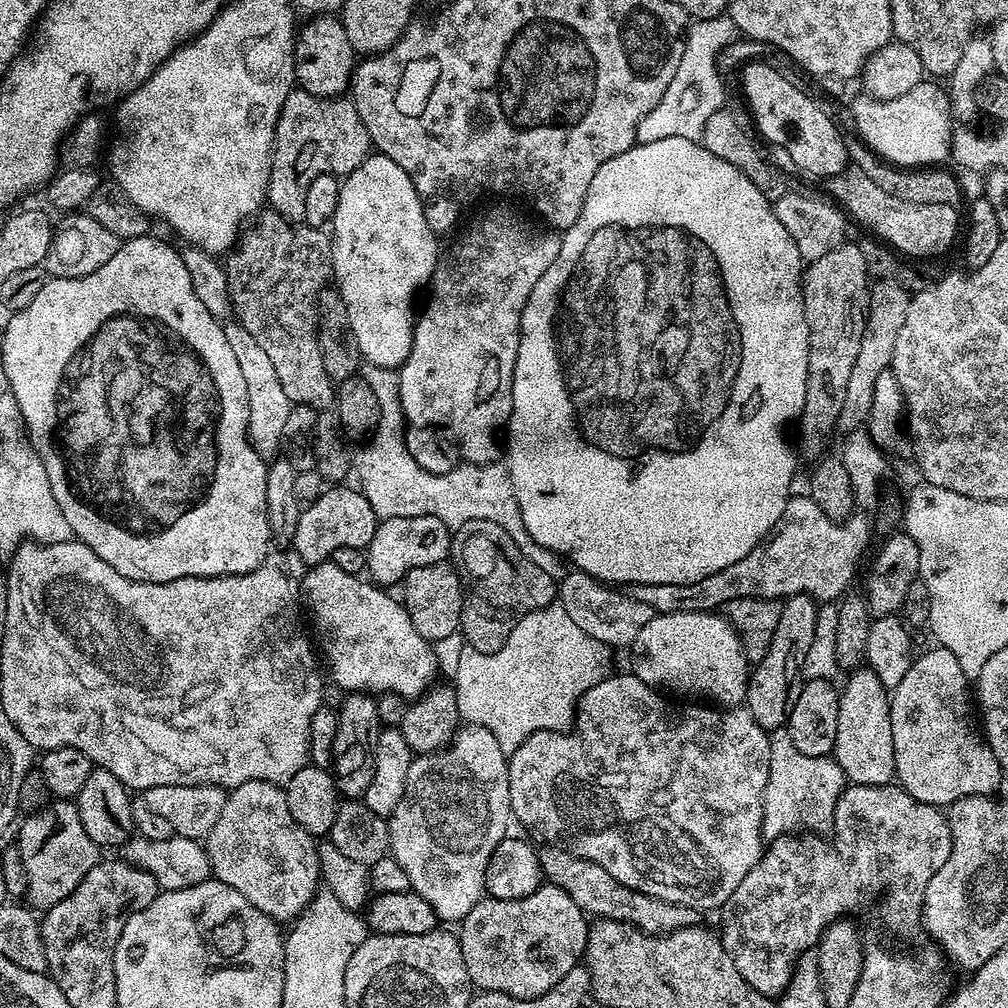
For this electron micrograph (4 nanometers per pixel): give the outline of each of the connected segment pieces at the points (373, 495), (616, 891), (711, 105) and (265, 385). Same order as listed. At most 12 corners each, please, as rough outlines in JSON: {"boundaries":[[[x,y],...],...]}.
{"boundaries":[[[365,363],[380,421],[351,453],[380,520],[489,520],[550,578],[530,538],[507,463],[422,470],[404,441],[400,378]],[[539,849],[544,880],[589,917],[658,936],[701,923],[701,909],[622,886],[598,862]],[[727,14],[693,19],[678,74],[636,144],[699,141],[725,107],[716,59],[737,39]],[[224,324],[246,378],[248,441],[275,460],[293,404],[266,350]]]}

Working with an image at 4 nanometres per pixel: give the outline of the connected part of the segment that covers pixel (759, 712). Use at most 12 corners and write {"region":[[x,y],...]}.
{"region":[[817,601],[782,603],[766,658],[748,678],[748,712],[783,728],[804,689]]}

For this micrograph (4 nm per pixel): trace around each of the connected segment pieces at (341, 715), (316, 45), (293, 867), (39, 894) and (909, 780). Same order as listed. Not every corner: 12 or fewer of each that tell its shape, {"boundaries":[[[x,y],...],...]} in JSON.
{"boundaries":[[[345,695],[332,776],[346,800],[374,779],[381,730],[375,699]],[[339,15],[299,29],[296,84],[315,96],[349,91],[358,53]],[[242,782],[206,837],[212,876],[277,922],[322,884],[284,788]],[[72,800],[19,821],[26,900],[47,910],[100,863]],[[950,650],[890,692],[895,779],[920,804],[992,796],[999,760],[972,725]]]}

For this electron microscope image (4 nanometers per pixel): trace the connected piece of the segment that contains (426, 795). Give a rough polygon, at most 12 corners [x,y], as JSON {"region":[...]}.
{"region":[[461,727],[413,759],[390,855],[437,921],[485,895],[508,756]]}

